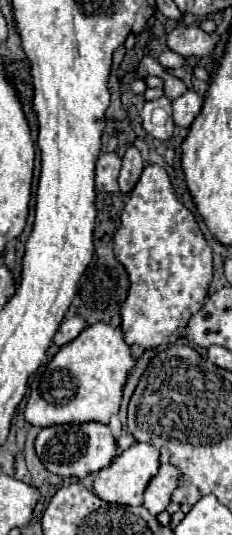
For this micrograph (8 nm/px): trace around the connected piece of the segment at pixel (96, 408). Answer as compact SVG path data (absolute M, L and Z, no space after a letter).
M108 322L86 326L78 338L58 350L58 354L46 364L40 378L34 378L30 384L24 418L36 428L70 422L108 424L110 416L118 414L120 410L122 388L134 368L136 356L124 342L124 332L120 326L112 326Z

